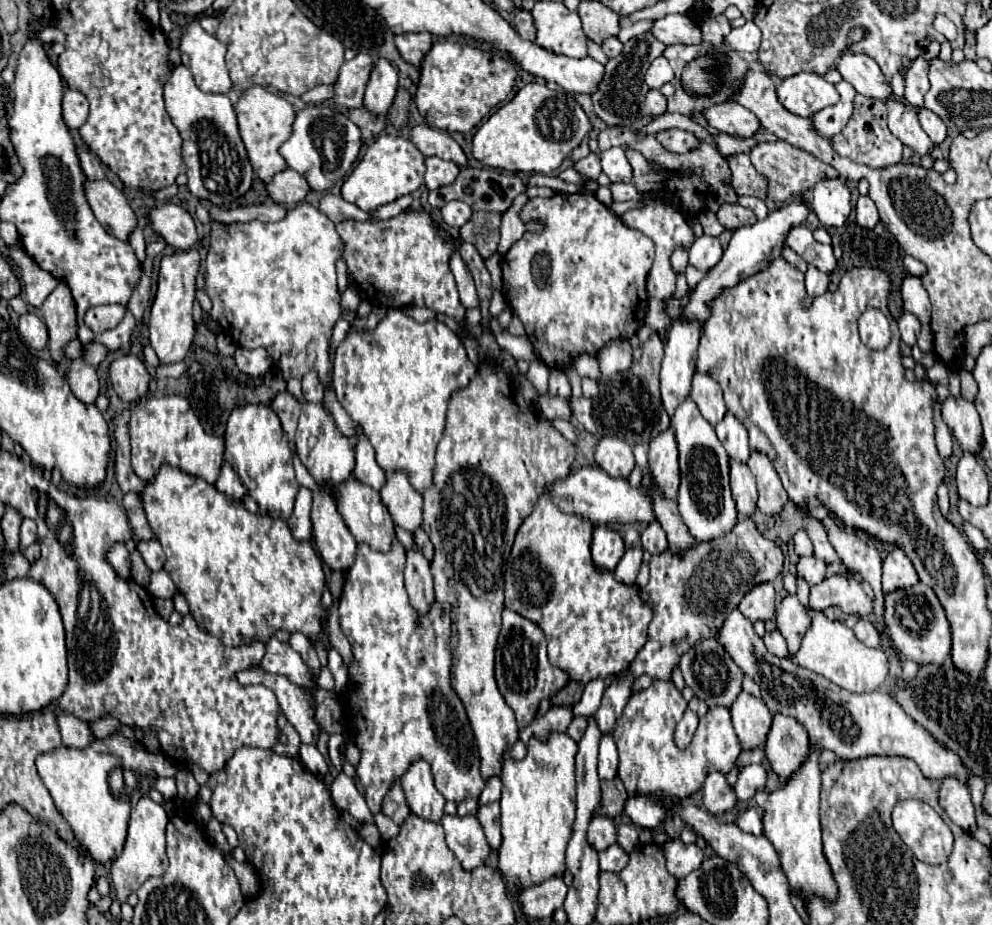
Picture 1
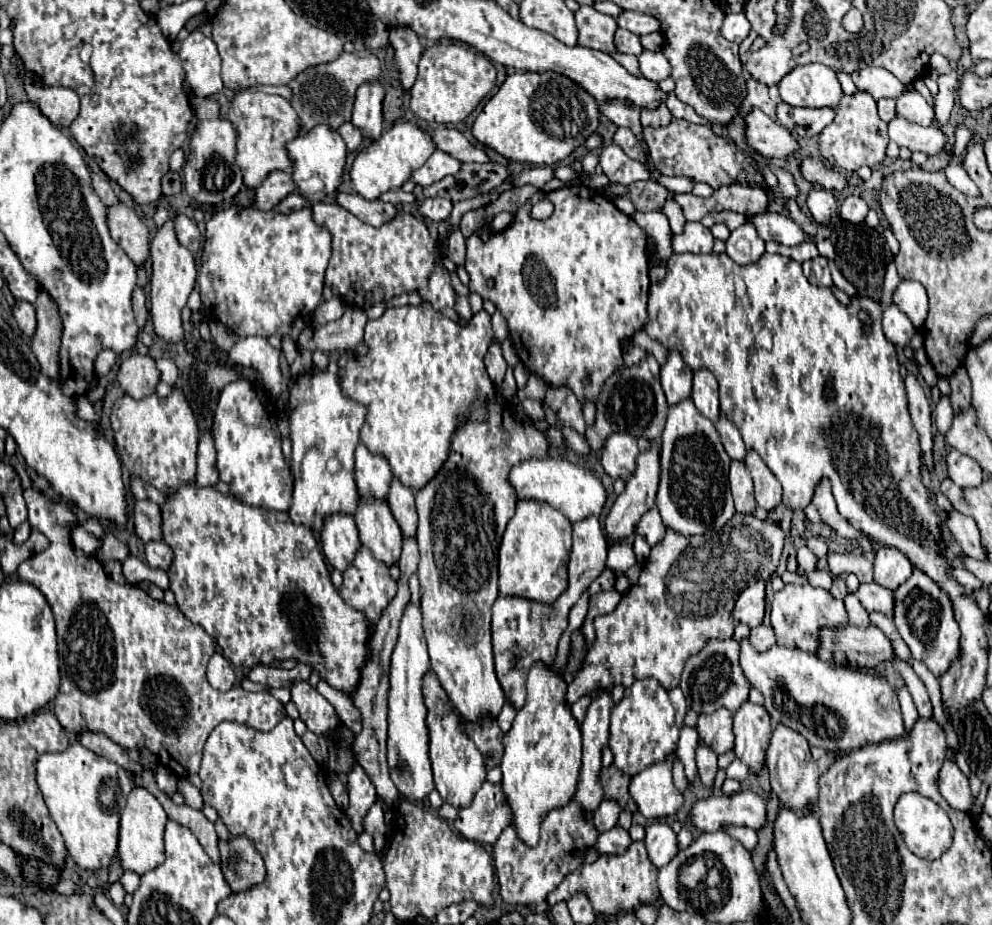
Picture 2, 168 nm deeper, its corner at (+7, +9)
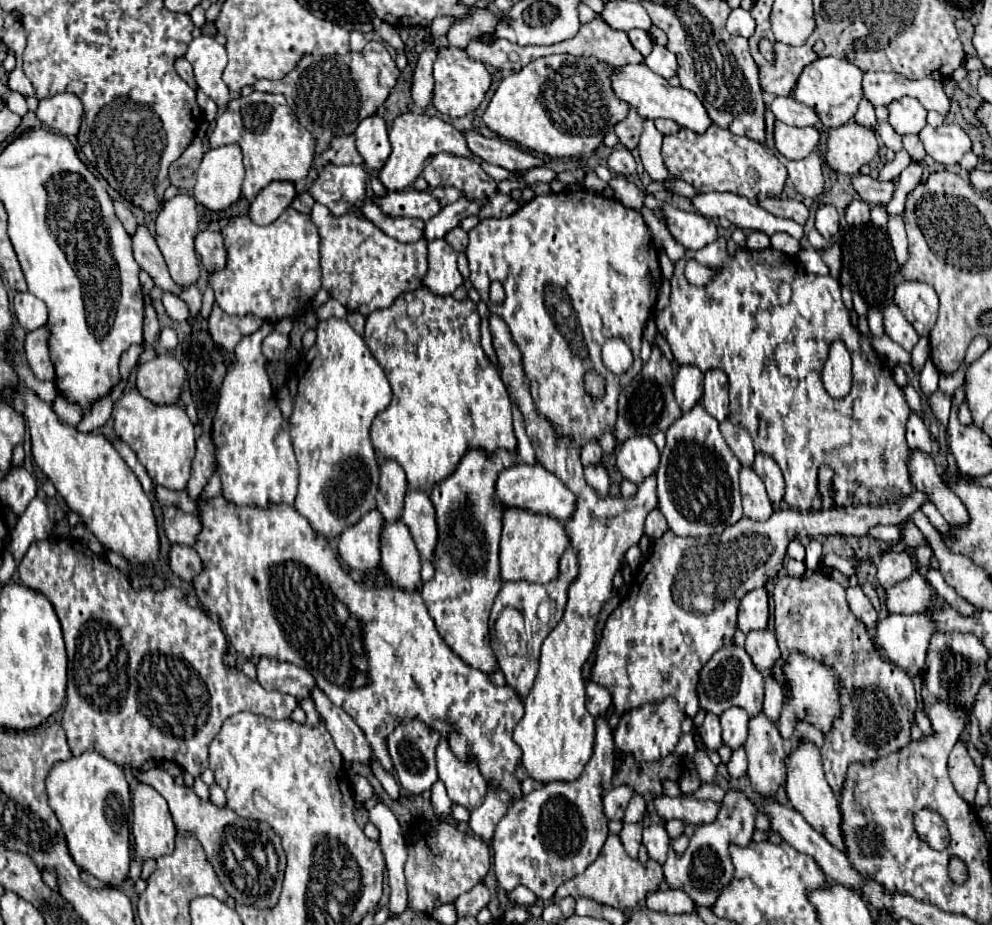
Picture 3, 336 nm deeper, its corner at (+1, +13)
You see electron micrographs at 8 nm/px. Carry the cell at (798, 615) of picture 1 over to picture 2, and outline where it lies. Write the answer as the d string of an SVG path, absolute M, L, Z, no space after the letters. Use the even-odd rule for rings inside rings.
M785 585L775 593L771 605L771 627L777 635L777 645L797 647L801 651L817 651L817 629L821 625L847 625L845 605L833 599L829 591L811 585Z

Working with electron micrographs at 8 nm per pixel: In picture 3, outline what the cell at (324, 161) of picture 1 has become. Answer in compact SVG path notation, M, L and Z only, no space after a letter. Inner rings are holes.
M327 165L319 175L319 197L313 197L313 199L323 201L323 205L331 211L331 215L335 215L335 217L345 215L351 209L363 207L365 181L367 181L367 173L363 171L361 165Z

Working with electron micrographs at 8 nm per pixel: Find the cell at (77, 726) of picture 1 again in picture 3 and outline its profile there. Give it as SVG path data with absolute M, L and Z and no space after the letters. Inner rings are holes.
M125 767L125 771L133 771L133 775L141 783L147 783L147 785L155 787L167 799L169 809L171 809L171 815L173 815L173 821L175 821L175 827L177 827L177 833L179 835L193 835L199 841L199 845L205 849L207 861L213 865L213 869L217 873L217 879L221 881L221 885L225 887L225 891L229 893L229 897L237 905L253 905L257 909L271 909L271 907L277 905L279 895L281 895L281 883L283 883L287 861L285 861L285 851L281 847L279 835L267 823L239 817L227 805L225 807L217 807L211 801L201 801L191 787L179 787L179 785L175 785L173 777L167 771L163 771L163 769L149 769L147 773L139 773L135 769Z

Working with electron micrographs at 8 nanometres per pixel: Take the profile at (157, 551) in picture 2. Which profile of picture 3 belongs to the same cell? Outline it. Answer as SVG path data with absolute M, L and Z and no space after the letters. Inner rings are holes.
M173 545L171 547L169 565L171 565L173 573L179 575L187 583L191 583L203 571L201 557L197 555L197 551L193 547L187 547L187 545Z

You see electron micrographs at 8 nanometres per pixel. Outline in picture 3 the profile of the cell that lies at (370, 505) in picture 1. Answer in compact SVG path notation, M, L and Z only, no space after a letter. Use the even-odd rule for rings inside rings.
M403 521L385 523L383 527L381 567L391 585L405 591L421 587L421 557Z

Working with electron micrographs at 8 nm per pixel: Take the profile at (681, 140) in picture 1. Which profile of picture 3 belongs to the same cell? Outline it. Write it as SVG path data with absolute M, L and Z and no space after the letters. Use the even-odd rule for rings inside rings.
M711 125L703 137L695 137L689 129L681 129L677 135L665 137L661 155L667 171L693 185L697 191L729 191L747 197L753 205L759 205L763 199L779 197L787 183L785 165L769 149L717 125Z

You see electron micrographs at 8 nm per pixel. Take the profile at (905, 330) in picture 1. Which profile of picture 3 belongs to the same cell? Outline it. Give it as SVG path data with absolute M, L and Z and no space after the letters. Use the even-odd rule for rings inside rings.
M887 305L887 309L883 309L883 327L885 335L901 345L905 351L911 351L919 339L919 335L915 333L915 329L911 329L911 323L903 317L897 305Z

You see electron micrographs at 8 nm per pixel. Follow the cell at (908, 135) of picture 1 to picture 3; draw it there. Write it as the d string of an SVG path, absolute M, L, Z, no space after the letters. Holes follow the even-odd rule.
M925 125L919 137L925 151L943 165L955 165L967 151L971 151L971 139L959 125Z

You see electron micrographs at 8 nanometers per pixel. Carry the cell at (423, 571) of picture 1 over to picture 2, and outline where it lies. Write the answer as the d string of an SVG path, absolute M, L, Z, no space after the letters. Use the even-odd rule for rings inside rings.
M413 601L407 603L401 617L399 639L391 657L391 689L389 689L389 737L387 737L387 759L395 787L409 801L423 801L435 787L429 763L429 735L425 725L425 705L421 693L421 679L429 671L427 641L423 635L421 607Z

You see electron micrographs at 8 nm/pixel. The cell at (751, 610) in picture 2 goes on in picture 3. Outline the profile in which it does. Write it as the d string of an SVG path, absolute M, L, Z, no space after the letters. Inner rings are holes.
M753 589L753 591L749 591L749 593L743 597L743 601L741 601L737 627L739 627L743 633L767 629L767 617L769 617L767 591L765 591L765 589Z

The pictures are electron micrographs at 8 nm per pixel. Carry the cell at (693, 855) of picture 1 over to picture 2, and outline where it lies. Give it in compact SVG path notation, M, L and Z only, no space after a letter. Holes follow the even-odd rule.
M653 821L649 827L645 827L645 847L651 863L665 867L679 853L677 833L671 829L671 825Z

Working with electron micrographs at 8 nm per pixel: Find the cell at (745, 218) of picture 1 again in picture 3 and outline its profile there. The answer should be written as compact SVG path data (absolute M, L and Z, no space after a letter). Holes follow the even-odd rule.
M777 197L777 199L767 199L761 205L763 209L771 211L777 217L785 217L785 219L793 219L799 225L805 225L807 217L809 217L809 209L801 203L801 201L793 201L793 199L785 199L785 197Z

